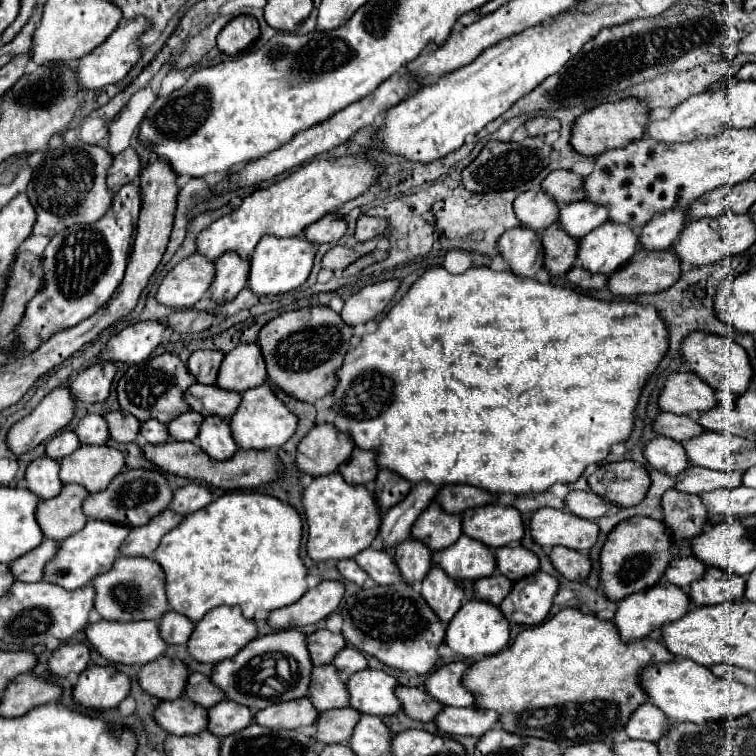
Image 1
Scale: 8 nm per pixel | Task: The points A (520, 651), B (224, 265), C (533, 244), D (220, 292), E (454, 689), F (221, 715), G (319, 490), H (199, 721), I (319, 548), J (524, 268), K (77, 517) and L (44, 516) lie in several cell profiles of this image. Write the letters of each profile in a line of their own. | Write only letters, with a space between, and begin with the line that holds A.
A
B D
C J
E
F
G I
H
K L

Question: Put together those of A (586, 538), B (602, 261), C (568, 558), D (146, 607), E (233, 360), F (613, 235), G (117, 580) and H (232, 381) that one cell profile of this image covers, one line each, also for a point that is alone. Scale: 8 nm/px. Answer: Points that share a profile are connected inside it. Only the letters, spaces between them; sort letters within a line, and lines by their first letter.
A
B F
C
D G
E H

